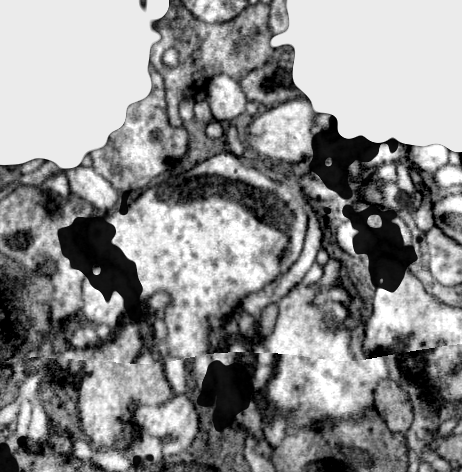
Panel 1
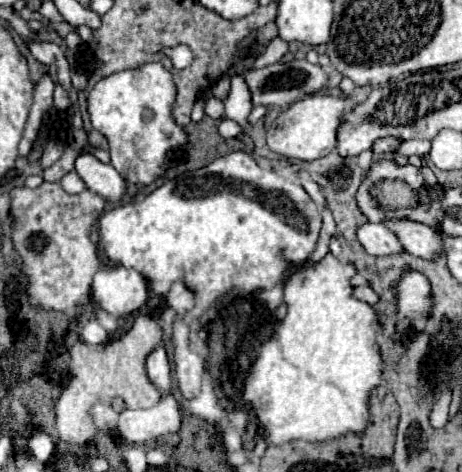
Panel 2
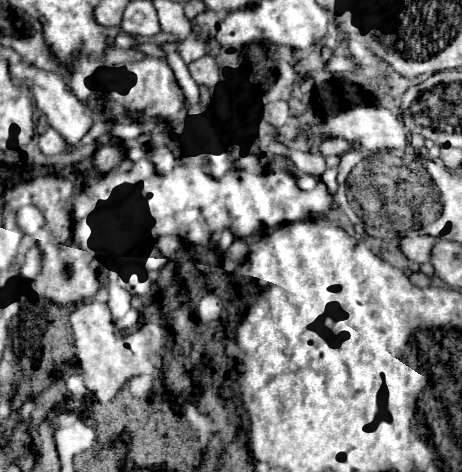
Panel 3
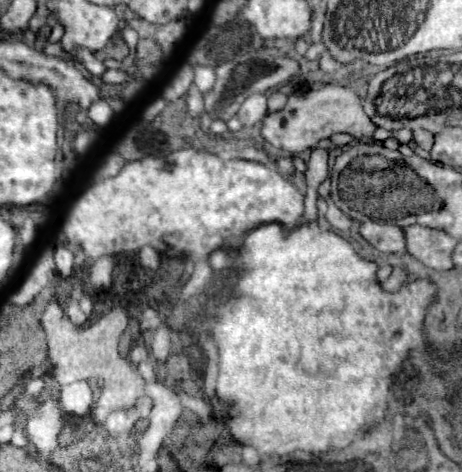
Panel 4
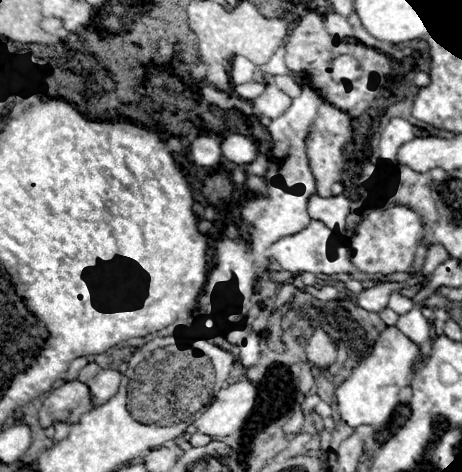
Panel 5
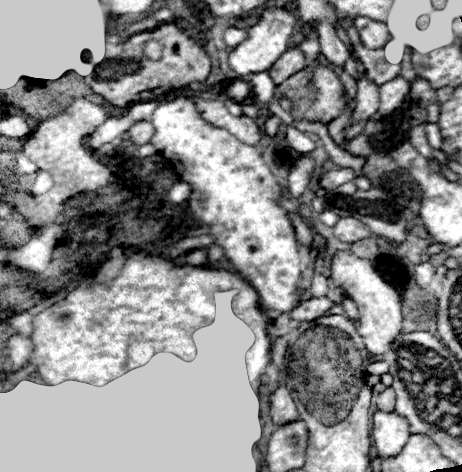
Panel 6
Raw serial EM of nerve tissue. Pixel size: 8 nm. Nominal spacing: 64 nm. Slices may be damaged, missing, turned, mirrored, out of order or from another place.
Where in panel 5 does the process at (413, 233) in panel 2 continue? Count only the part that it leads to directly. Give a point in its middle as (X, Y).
(67, 402)

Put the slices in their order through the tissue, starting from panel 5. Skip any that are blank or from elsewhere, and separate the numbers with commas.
5, 3, 6, 4, 2, 1

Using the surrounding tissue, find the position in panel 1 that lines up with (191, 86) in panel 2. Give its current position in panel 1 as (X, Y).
(176, 88)

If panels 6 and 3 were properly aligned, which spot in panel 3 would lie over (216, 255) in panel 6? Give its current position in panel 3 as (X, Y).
(242, 246)

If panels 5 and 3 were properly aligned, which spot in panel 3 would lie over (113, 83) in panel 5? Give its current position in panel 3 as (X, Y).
(205, 421)

